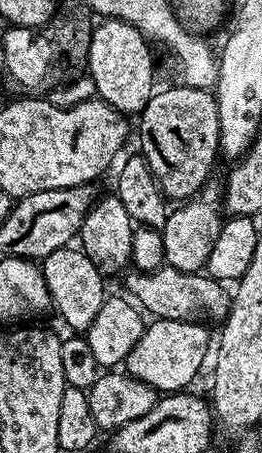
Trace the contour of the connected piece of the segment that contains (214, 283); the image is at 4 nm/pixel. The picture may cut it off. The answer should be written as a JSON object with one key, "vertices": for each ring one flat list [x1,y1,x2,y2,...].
{"vertices":[[163,266,158,270,151,271,129,271,130,273,124,280,127,290,130,295,144,310,145,308,151,313,154,318,166,320,202,320,205,319,205,314,212,320,217,322,223,321,228,315,231,303,231,295,223,289,223,283,219,280,211,278,209,275,202,272,186,272,174,269,170,266]]}

